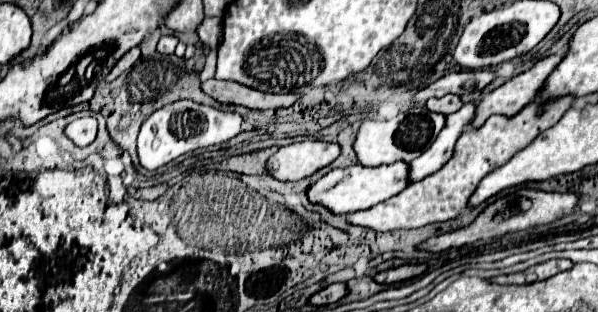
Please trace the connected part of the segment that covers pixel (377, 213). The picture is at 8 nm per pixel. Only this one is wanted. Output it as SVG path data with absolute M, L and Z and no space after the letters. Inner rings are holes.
M565 96L559 100L551 100L545 104L529 104L525 106L517 116L491 116L479 130L465 130L455 144L451 160L433 176L427 176L421 182L415 182L407 186L407 190L395 194L387 202L381 202L373 208L347 214L347 222L353 226L371 228L375 232L391 232L391 230L409 230L409 228L421 228L433 222L447 222L451 218L457 218L467 208L467 198L475 192L479 180L487 176L497 166L503 166L515 152L523 150L527 144L531 144L543 130L557 124L557 120L563 116L563 112L569 110L573 98Z

